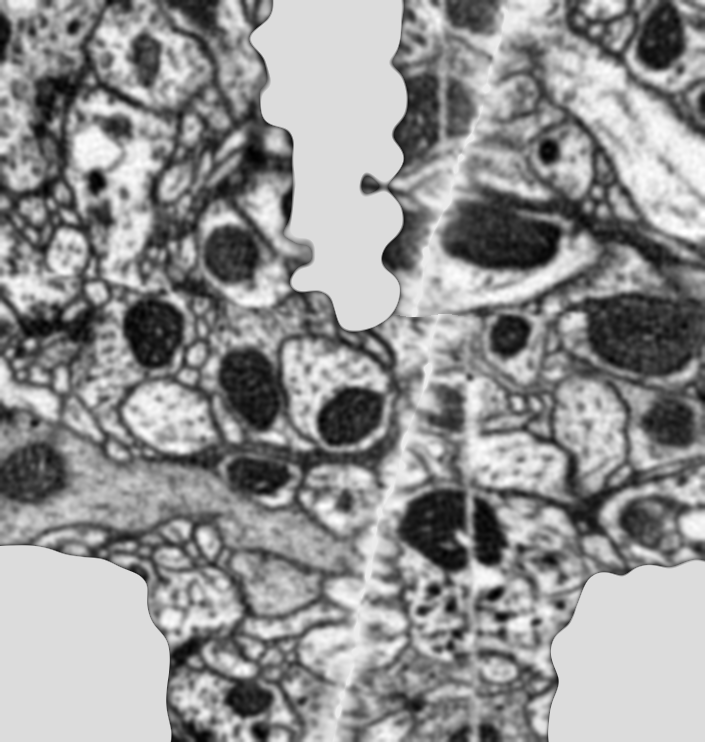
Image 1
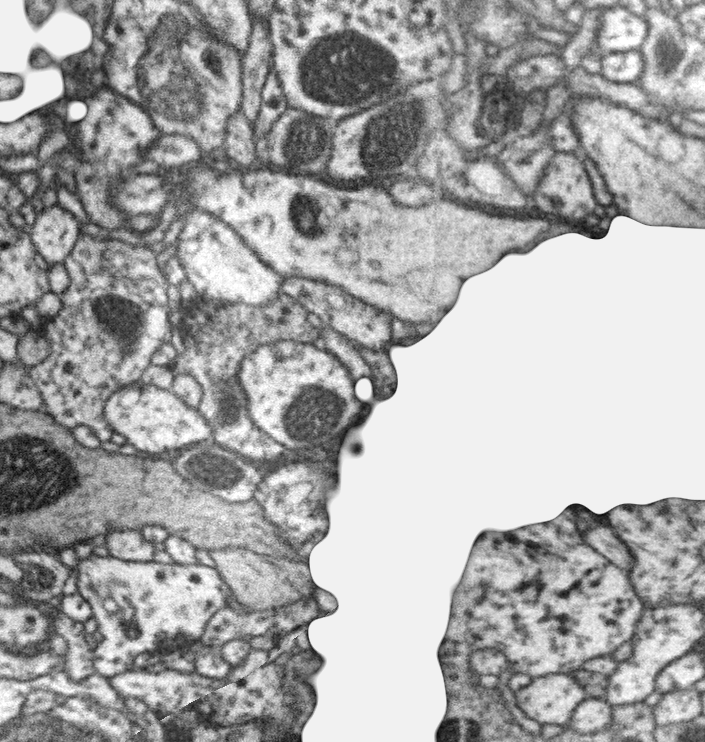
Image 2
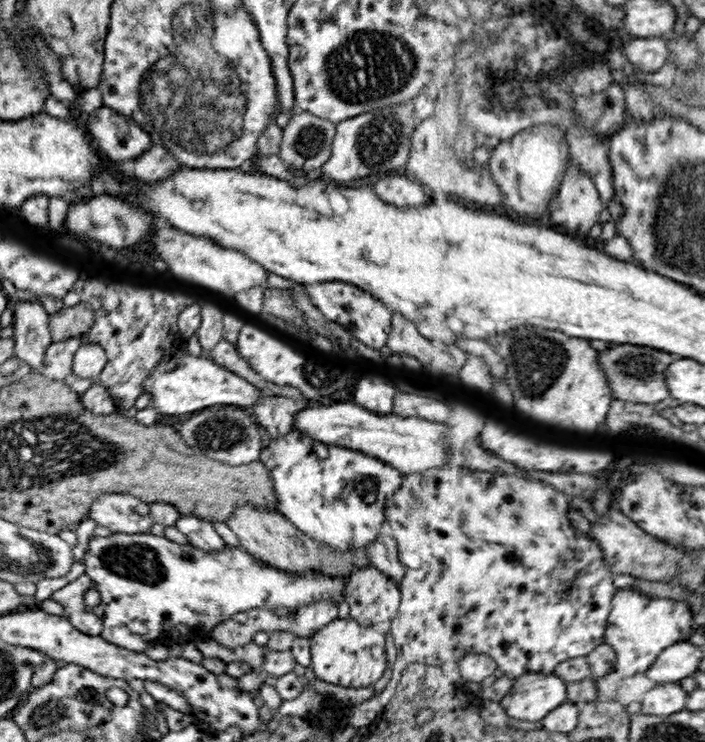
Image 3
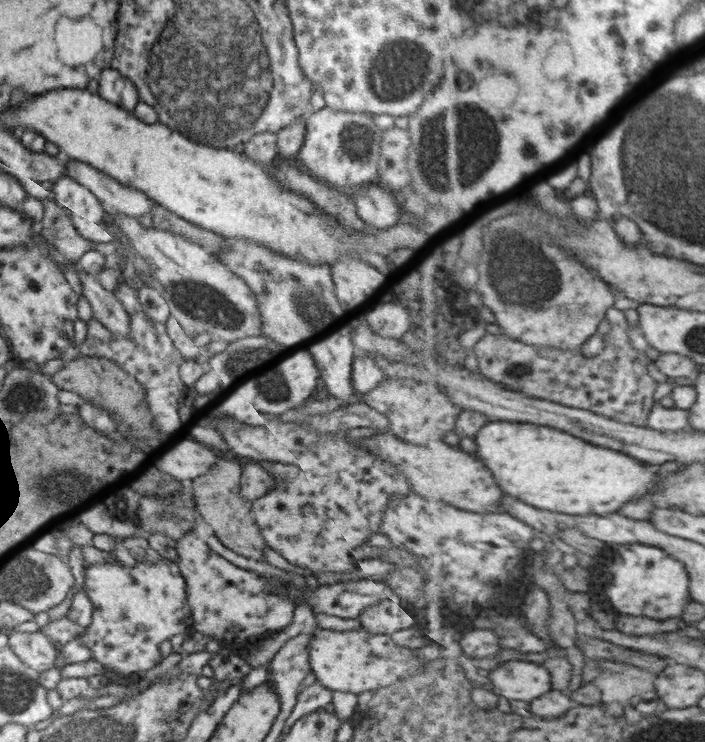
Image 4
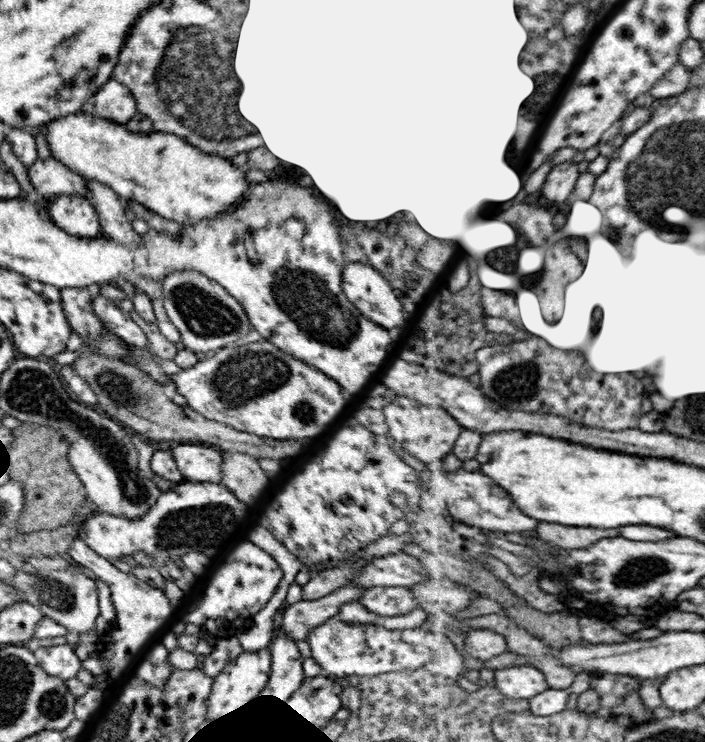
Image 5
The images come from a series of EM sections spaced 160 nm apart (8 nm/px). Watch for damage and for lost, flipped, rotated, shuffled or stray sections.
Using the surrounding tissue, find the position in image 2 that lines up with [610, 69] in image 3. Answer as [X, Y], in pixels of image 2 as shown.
[603, 78]

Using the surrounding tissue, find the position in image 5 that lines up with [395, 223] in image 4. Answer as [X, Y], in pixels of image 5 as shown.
[408, 235]

